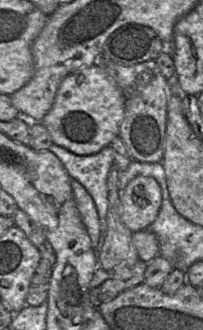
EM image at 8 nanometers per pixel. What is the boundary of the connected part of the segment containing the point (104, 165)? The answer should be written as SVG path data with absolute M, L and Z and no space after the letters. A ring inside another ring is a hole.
M53 143L48 150L59 158L70 177L78 181L94 201L100 224L100 237L95 250L98 257L107 232L107 179L114 165L113 149L111 146L106 146L95 154L76 155Z

